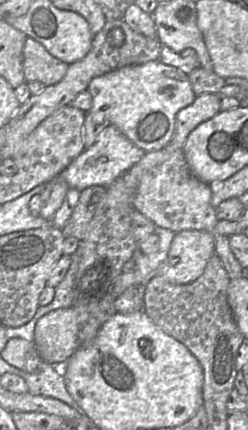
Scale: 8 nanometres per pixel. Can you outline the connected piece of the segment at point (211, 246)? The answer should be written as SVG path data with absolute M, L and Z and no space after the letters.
M184 230L176 233L167 258L156 269L156 276L172 284L189 284L204 272L215 253L215 233Z

